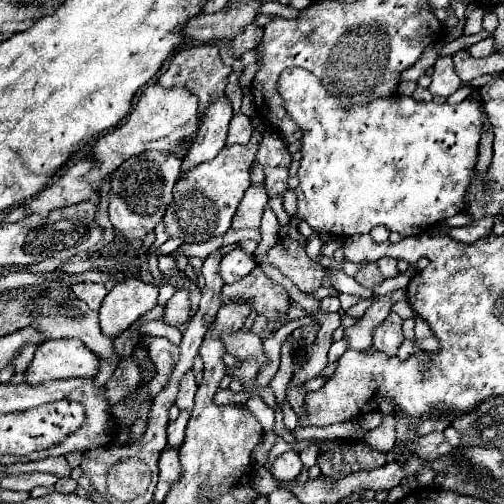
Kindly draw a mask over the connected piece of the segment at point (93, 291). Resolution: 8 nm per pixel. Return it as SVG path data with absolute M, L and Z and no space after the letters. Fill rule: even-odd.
M78 283L72 287L74 295L78 295L78 299L82 299L92 311L98 311L98 307L102 305L102 299L106 297L108 289L104 285L98 283Z

